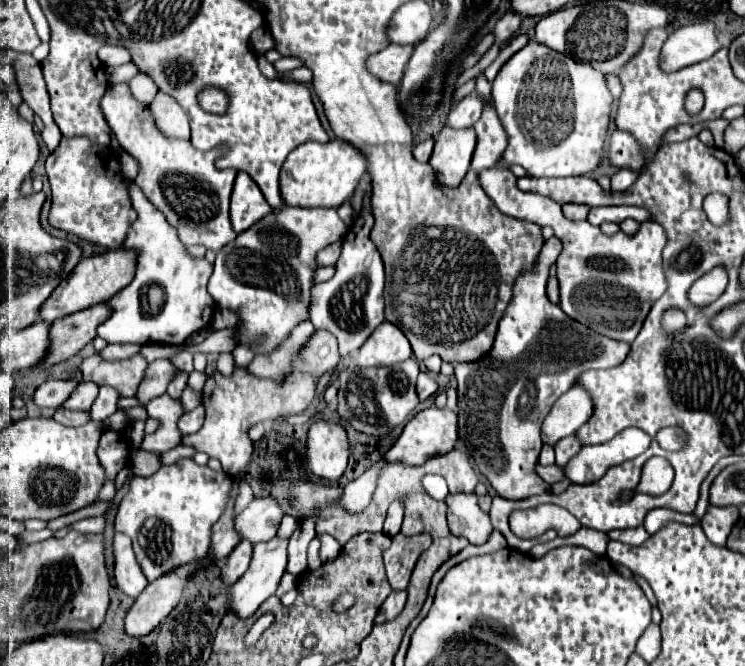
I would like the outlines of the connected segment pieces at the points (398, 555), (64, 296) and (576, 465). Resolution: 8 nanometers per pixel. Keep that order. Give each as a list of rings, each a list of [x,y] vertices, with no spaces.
[[[396,534],[392,538],[392,546],[384,552],[384,564],[388,580],[394,590],[408,588],[416,560],[430,546],[430,542],[432,542],[430,534],[416,534],[416,536]]]
[[[116,248],[116,250],[108,250],[104,254],[96,254],[96,256],[80,260],[80,264],[74,268],[74,272],[68,278],[64,278],[60,282],[60,286],[52,292],[52,296],[44,302],[44,306],[40,310],[40,318],[54,322],[62,316],[68,316],[78,310],[90,308],[98,302],[110,300],[116,292],[120,292],[134,280],[134,272],[136,272],[136,264],[138,264],[136,256],[138,256],[136,250]]]
[[[636,427],[626,428],[616,438],[598,446],[584,446],[566,464],[566,474],[574,484],[590,484],[604,476],[608,468],[640,456],[652,438]]]

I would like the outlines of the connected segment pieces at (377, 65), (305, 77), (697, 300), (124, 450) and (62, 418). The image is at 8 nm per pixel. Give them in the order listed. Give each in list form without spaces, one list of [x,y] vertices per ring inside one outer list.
[[[390,44],[382,52],[376,52],[368,58],[368,70],[378,76],[384,82],[398,84],[402,80],[404,68],[414,52],[414,46],[400,46],[400,44]]]
[[[304,66],[304,68],[296,68],[296,70],[292,70],[292,72],[288,72],[288,74],[280,74],[282,78],[292,78],[292,80],[298,80],[298,82],[304,82],[304,84],[312,84],[312,72]]]
[[[718,266],[714,270],[710,270],[708,274],[704,274],[702,278],[698,278],[690,292],[688,292],[688,300],[698,306],[698,308],[704,308],[708,304],[712,304],[726,288],[728,284],[728,276],[726,276],[726,268]]]
[[[104,430],[100,444],[98,444],[98,456],[102,466],[108,472],[108,480],[114,480],[116,474],[128,464],[128,442],[122,432]]]
[[[58,408],[54,414],[54,420],[64,426],[80,426],[88,422],[88,412],[72,412],[72,410]]]

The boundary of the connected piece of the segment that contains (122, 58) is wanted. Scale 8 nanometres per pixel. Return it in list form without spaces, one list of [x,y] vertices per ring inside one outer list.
[[[102,46],[98,50],[98,58],[106,66],[118,66],[118,64],[130,62],[130,54],[128,54],[128,50],[124,46]]]

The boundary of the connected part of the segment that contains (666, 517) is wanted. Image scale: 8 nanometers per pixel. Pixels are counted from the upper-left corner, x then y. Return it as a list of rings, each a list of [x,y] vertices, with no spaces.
[[[656,508],[656,510],[650,510],[646,514],[646,520],[644,520],[644,528],[648,530],[648,534],[654,534],[660,530],[660,526],[664,526],[666,522],[670,520],[676,520],[676,522],[682,522],[682,524],[700,524],[700,518],[692,516],[692,514],[680,514],[676,510],[668,510],[668,508]]]

